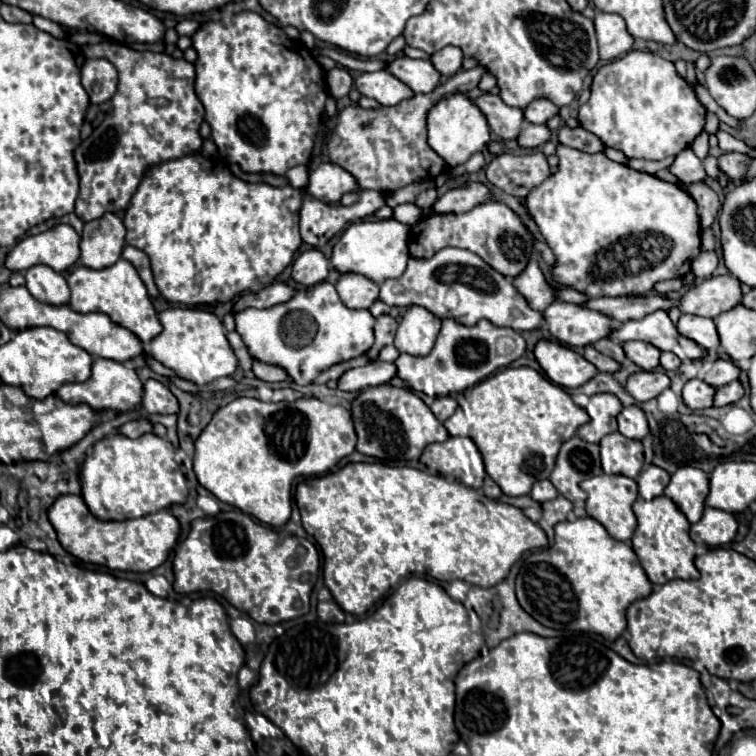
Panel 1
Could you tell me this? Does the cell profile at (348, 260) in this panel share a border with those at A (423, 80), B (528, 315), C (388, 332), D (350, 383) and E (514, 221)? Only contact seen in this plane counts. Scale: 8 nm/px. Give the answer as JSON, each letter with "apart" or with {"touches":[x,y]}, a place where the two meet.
{"A":"apart","B":{"touches":[397,277]},"C":"apart","D":"apart","E":{"touches":[407,242]}}

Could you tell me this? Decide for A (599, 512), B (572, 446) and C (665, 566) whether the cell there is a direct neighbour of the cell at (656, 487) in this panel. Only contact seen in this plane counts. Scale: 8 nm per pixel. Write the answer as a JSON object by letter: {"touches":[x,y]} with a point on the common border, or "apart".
{"A":{"touches":[637,487]},"B":"apart","C":{"touches":[649,499]}}

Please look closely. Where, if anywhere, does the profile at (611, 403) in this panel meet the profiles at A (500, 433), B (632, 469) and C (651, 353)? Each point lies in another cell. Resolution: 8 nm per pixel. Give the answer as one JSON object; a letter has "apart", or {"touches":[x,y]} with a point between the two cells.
{"A":{"touches":[583,423]},"B":{"touches":[606,434]},"C":"apart"}

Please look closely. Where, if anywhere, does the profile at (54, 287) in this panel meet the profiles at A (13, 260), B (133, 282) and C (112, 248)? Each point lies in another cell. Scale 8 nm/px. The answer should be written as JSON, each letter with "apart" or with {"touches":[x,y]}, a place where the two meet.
{"A":{"touches":[44,265]},"B":{"touches":[69,290]},"C":"apart"}

